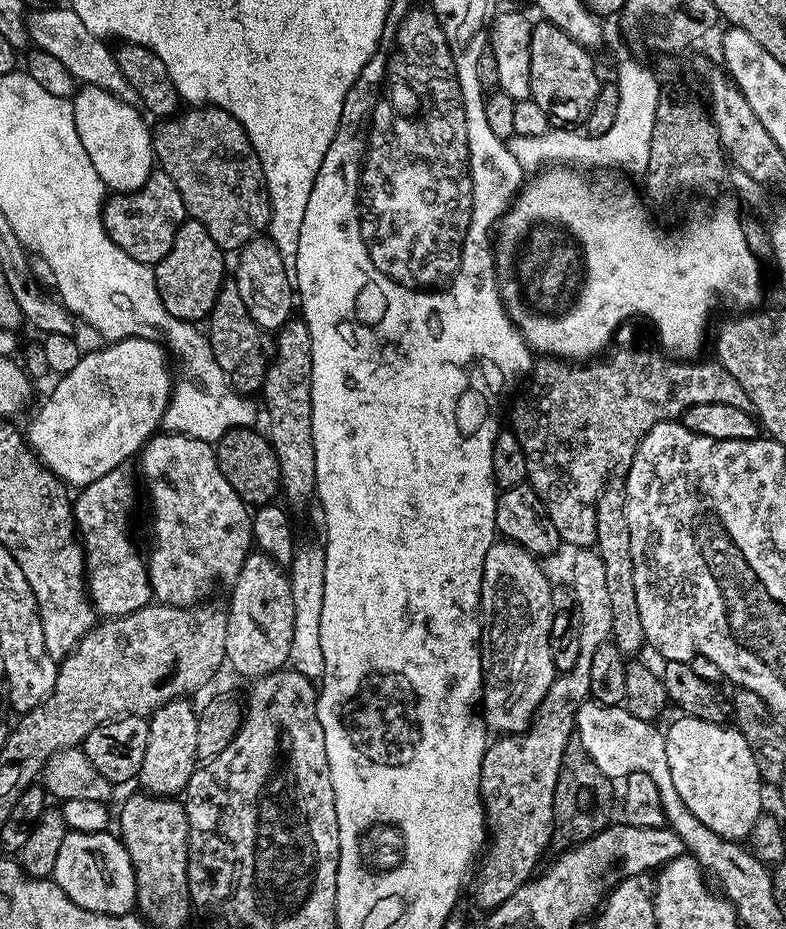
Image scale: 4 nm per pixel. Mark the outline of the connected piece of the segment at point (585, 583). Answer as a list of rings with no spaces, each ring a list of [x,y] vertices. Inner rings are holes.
[[[576,550],[571,554],[570,587],[580,615],[578,662],[574,662],[568,672],[557,675],[550,690],[546,690],[546,698],[542,698],[538,710],[532,715],[531,724],[515,734],[493,739],[482,758],[480,800],[484,804],[490,843],[479,861],[474,884],[476,880],[476,900],[484,910],[506,902],[518,886],[531,880],[540,855],[552,844],[554,786],[558,786],[558,770],[562,766],[564,751],[574,736],[576,715],[590,696],[590,658],[594,658],[594,650],[598,650],[600,644],[609,643],[612,635],[606,566],[602,566],[602,558],[594,550]]]

